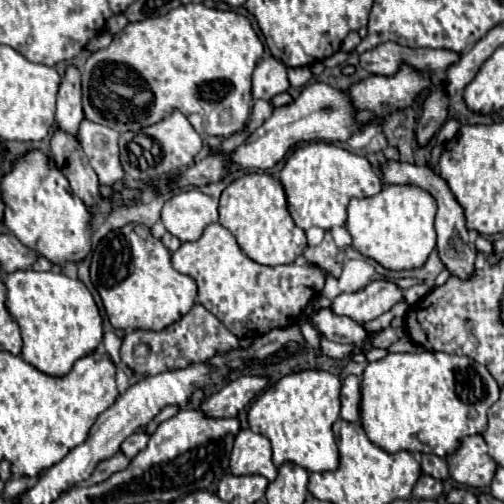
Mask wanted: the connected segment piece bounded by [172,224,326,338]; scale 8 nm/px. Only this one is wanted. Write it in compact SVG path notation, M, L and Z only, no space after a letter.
M208 224L204 228L204 234L196 242L184 242L174 254L172 254L172 266L198 284L198 302L206 306L234 336L238 338L258 338L258 334L266 334L266 330L272 328L286 328L296 324L298 316L306 308L308 300L316 294L320 294L320 288L324 286L324 272L318 266L262 266L254 260L250 260L238 246L236 238L220 224Z

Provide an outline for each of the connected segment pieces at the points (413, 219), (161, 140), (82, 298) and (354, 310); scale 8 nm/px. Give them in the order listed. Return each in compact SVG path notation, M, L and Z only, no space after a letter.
M386 186L376 196L352 198L348 204L346 230L352 236L352 246L366 258L376 260L388 270L420 268L436 248L434 230L436 202L418 186Z
M174 110L168 118L160 120L158 124L142 128L138 134L126 132L120 136L122 168L134 180L152 180L152 178L158 178L172 170L178 170L182 166L192 166L194 156L200 150L202 150L200 134L192 128L192 124L186 120L186 116L178 110Z
M16 270L4 276L6 308L22 332L22 358L50 376L66 374L72 364L102 342L102 318L90 290L58 272Z
M374 280L366 288L350 294L340 294L332 302L334 314L358 314L358 322L368 322L388 312L402 300L402 288L388 280Z

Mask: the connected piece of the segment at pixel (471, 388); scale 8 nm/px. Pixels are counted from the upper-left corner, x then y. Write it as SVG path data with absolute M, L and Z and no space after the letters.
M418 350L412 354L386 354L376 362L368 362L360 380L360 390L360 422L372 444L390 454L398 450L408 450L428 454L432 452L440 458L454 452L462 436L484 432L486 414L500 394L498 384L482 364L466 356L450 356L444 352L428 350Z

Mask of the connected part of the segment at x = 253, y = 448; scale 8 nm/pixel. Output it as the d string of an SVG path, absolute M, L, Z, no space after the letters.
M242 428L234 436L234 446L230 452L230 472L236 476L260 474L272 482L278 470L272 464L270 440L262 434L254 434L250 428Z

